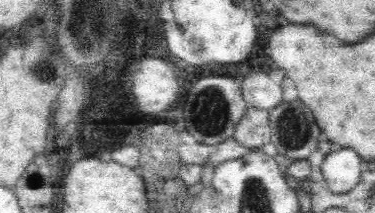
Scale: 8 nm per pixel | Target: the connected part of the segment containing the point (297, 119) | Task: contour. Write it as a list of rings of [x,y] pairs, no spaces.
[[[297,98],[291,102],[283,101],[279,106],[268,111],[270,118],[270,142],[275,146],[278,154],[290,161],[306,160],[309,154],[316,149],[321,129],[312,117],[311,111]]]

